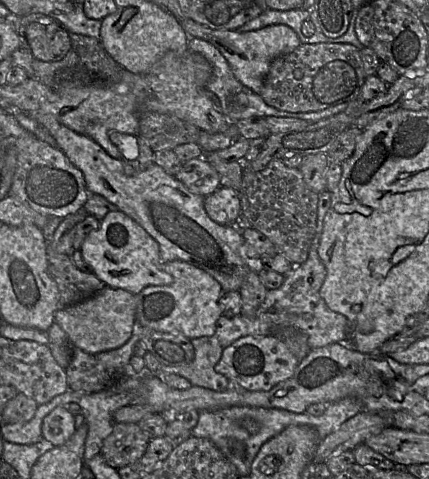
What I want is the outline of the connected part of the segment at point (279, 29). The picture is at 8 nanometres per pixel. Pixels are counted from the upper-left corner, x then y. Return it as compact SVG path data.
M179 19L183 30L190 38L199 38L211 43L229 63L235 77L246 87L260 94L271 62L293 52L301 45L295 31L286 25L272 25L259 30L238 33L235 30L214 30L191 19Z

